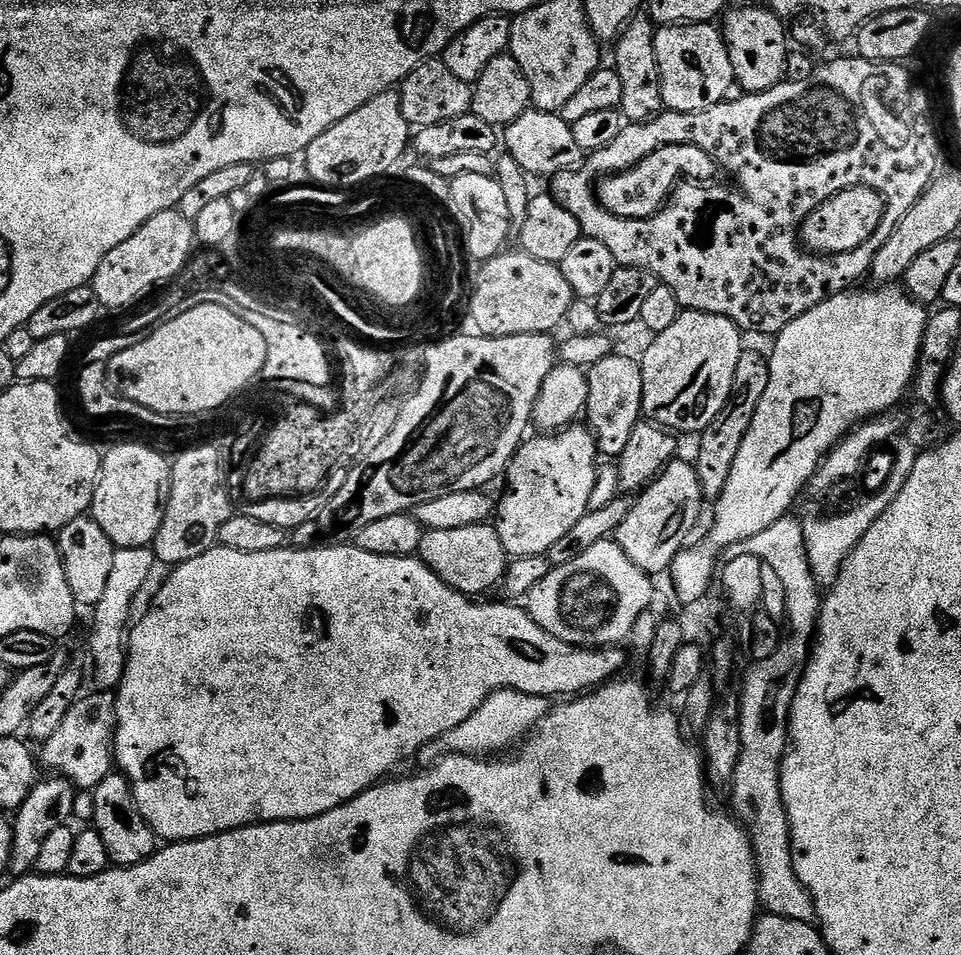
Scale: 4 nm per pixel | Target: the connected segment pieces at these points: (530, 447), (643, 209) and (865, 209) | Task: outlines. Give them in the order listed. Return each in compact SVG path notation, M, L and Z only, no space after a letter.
M572 426L567 430L561 430L555 434L536 434L536 437L525 439L521 444L519 450L514 454L514 458L508 463L508 470L506 473L506 481L508 485L504 488L504 497L494 508L494 527L498 538L502 538L502 546L509 557L519 558L522 556L543 556L550 550L550 546L554 546L554 542L559 542L565 534L571 530L578 522L578 518L585 516L590 510L590 494L594 491L594 484L596 480L596 473L598 469L598 453L596 451L596 438L591 431L585 430L580 426Z
M664 148L650 154L642 166L638 168L608 168L604 172L596 172L590 176L588 194L590 194L590 212L602 212L606 218L624 222L626 216L644 216L650 214L664 196L668 196L667 182L652 184L656 179L667 178L672 174L684 176L710 176L712 174L712 162L694 148Z
M854 190L838 196L824 210L816 212L806 224L804 256L814 260L834 260L834 256L852 254L852 246L864 242L870 234L880 232L890 212L890 196L884 190Z

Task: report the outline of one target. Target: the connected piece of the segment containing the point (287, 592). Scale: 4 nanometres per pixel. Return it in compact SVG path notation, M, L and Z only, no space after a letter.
M347 543L347 544L333 544L333 545L331 545L331 546L329 546L329 547L327 547L327 548L294 548L294 547L291 547L291 546L285 546L285 547L282 547L282 548L279 548L279 549L278 549L278 550L266 550L266 554L242 554L242 550L230 550L230 549L229 549L229 548L221 548L221 547L219 547L219 546L217 546L217 547L215 547L215 548L211 548L211 549L210 549L210 550L206 550L206 554L198 554L198 558L190 558L190 562L186 562L186 563L185 563L185 564L177 564L177 565L175 565L175 567L173 567L173 568L172 568L172 569L171 569L171 571L169 571L169 572L172 572L172 573L170 573L170 574L169 574L169 576L168 576L168 577L166 577L166 578L165 578L165 580L164 580L164 585L162 585L162 586L161 586L161 588L160 588L160 589L158 589L158 590L157 590L157 592L156 592L156 597L154 597L154 598L153 598L153 600L152 600L152 605L150 605L150 606L149 606L149 608L148 608L148 613L146 613L146 614L145 614L145 616L144 616L144 617L142 617L142 618L141 618L141 620L140 620L140 621L138 621L138 620L139 620L139 619L137 619L137 620L136 620L136 621L135 621L135 624L136 624L136 623L137 623L137 624L136 624L136 629L134 629L134 628L135 628L135 624L134 624L134 627L133 627L133 628L132 628L132 629L131 629L131 632L130 632L130 635L129 635L129 636L128 636L128 637L127 637L127 640L126 640L126 663L125 663L125 665L124 665L124 676L123 676L123 677L122 677L122 678L121 678L121 680L120 680L120 687L119 687L119 689L118 689L118 695L117 695L117 698L116 698L116 742L115 742L115 745L114 745L114 764L115 764L115 767L116 767L116 768L117 768L117 769L119 769L119 771L120 771L120 772L121 772L121 773L122 773L122 775L124 775L124 777L125 777L125 778L127 778L127 780L128 780L128 783L129 783L129 784L131 784L131 785L132 785L132 797L133 797L133 798L134 798L134 802L135 802L135 803L136 803L136 805L137 805L137 806L138 806L138 810L139 810L139 811L140 811L140 813L141 813L141 814L142 814L142 818L143 818L143 819L144 819L144 820L145 820L145 822L147 822L147 823L148 823L148 825L150 825L150 827L151 827L151 828L152 828L152 831L153 831L153 832L155 832L155 833L156 833L156 835L157 835L157 837L159 837L159 839L160 839L160 840L161 840L161 841L164 841L164 842L183 842L183 841L185 841L185 840L201 840L201 839L202 839L202 838L206 838L206 837L207 837L207 836L217 836L217 835L218 835L218 834L222 834L222 833L223 833L223 832L229 832L229 831L230 831L230 830L234 830L234 829L235 829L235 828L245 828L245 827L246 827L246 826L250 826L250 825L251 825L251 824L272 824L272 823L274 823L274 821L276 821L276 820L309 820L309 819L310 819L310 818L314 818L314 817L315 817L315 816L321 816L321 815L322 815L322 814L326 814L326 813L327 813L327 812L329 812L329 811L330 811L330 810L334 810L334 809L335 809L335 808L337 808L337 807L338 807L338 806L342 806L342 805L343 805L343 804L345 804L345 803L346 803L346 802L350 802L350 801L351 801L351 800L352 800L352 799L353 799L353 798L354 798L354 797L355 797L355 796L361 796L361 794L362 794L362 793L364 793L364 791L365 791L365 790L367 790L367 789L368 789L368 788L373 788L373 787L374 787L374 785L375 785L375 784L379 784L379 783L381 783L381 781L383 781L383 780L384 780L384 779L385 779L385 777L387 777L387 776L388 776L388 775L389 775L389 773L391 773L391 772L388 772L388 771L390 771L390 770L391 770L391 768L396 768L396 767L398 767L398 766L399 766L399 764L400 764L400 763L402 763L402 762L403 762L403 760L408 760L408 759L410 759L410 758L411 758L411 756L412 756L412 755L414 755L414 754L415 754L415 752L416 752L416 751L418 751L418 750L419 750L419 748L424 748L424 747L426 747L426 746L427 746L427 744L432 744L432 743L434 743L434 742L435 742L435 740L440 740L440 741L443 741L443 740L444 740L444 739L445 739L445 737L447 737L447 735L448 735L448 733L449 733L449 732L453 732L453 730L454 730L454 729L455 729L455 728L457 728L457 727L458 727L458 726L462 726L462 722L466 722L466 718L470 718L470 714L474 714L474 710L478 710L478 706L482 706L482 702L486 702L486 698L490 698L490 697L491 697L491 696L492 696L492 693L493 693L493 692L503 692L503 691L504 691L504 689L505 689L505 688L512 688L512 689L513 689L513 690L514 690L514 691L516 691L516 692L521 692L521 693L522 693L522 694L530 694L530 695L531 695L531 696L542 696L542 697L545 697L545 698L553 698L553 697L552 697L552 696L564 696L564 697L560 697L560 698L572 698L572 697L575 697L575 696L576 696L576 695L577 695L577 694L584 694L584 693L587 693L587 692L588 692L588 691L589 691L589 690L595 690L595 689L597 689L597 688L599 688L599 687L600 687L600 685L601 685L601 684L606 684L606 683L608 683L608 681L610 681L610 680L614 680L614 679L617 679L617 677L619 677L619 676L620 676L620 675L621 675L621 673L623 673L623 672L620 672L620 671L622 671L622 670L623 670L623 668L624 668L624 652L623 652L623 651L624 651L624 650L625 650L625 649L624 649L624 648L623 648L623 647L620 647L620 646L609 646L609 647L607 647L607 648L589 648L589 649L587 649L587 648L575 648L575 647L574 647L574 645L572 645L572 644L567 644L567 643L566 643L566 642L562 642L562 641L561 641L561 640L559 640L559 639L558 639L558 638L554 638L554 634L546 634L546 630L542 630L542 626L538 626L538 622L534 622L534 618L533 618L533 617L532 617L532 615L530 615L530 613L528 613L528 612L527 612L527 611L526 611L526 610L525 610L525 609L524 609L524 608L523 608L523 607L520 607L520 608L511 608L511 606L510 606L510 605L508 605L508 604L480 604L480 603L484 603L484 602L477 602L477 601L476 601L476 600L475 600L475 599L472 599L472 598L469 598L469 597L466 597L466 596L464 596L464 595L463 595L463 594L462 594L462 593L460 593L460 592L456 592L456 591L454 591L454 589L453 589L453 588L451 588L451 587L450 587L450 586L446 586L446 582L442 582L442 578L438 578L438 574L434 574L434 573L433 573L433 572L432 572L432 571L430 571L430 569L429 569L429 568L427 568L427 567L426 567L426 566L425 566L425 565L424 565L424 563L422 563L422 562L421 562L421 561L420 561L420 559L419 559L419 558L413 558L413 557L411 557L411 556L407 556L407 557L406 557L406 558L382 558L382 557L381 557L381 556L379 556L379 555L378 555L378 554L366 554L366 550L358 550L358 549L357 549L357 548L356 548L356 547L354 547L354 546L353 546L353 545L352 545L352 544L351 544L351 543Z

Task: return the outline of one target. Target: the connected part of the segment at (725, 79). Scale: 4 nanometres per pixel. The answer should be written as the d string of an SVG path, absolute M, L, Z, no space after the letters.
M715 23L661 27L656 34L656 53L665 109L701 112L724 103L726 89L734 83L736 75L721 29Z

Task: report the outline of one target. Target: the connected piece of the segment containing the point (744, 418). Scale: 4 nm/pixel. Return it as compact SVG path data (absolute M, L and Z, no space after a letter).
M741 351L738 367L734 370L734 386L730 390L730 398L726 398L726 406L718 410L718 418L714 418L714 422L710 422L710 426L698 436L700 445L696 448L694 467L705 501L719 500L726 490L730 470L734 470L734 458L738 458L738 450L742 450L742 442L750 430L750 422L754 422L754 414L758 414L758 402L762 402L762 394L766 394L769 382L768 356L760 352Z

